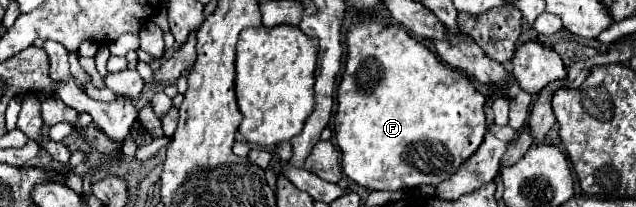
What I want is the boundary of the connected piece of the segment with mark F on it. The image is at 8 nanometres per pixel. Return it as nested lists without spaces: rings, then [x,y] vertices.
[[[357,23],[347,31],[347,61],[337,89],[333,133],[341,151],[343,173],[357,185],[373,191],[399,191],[419,185],[439,185],[481,145],[485,123],[485,97],[457,69],[447,67],[423,43],[399,25]]]

